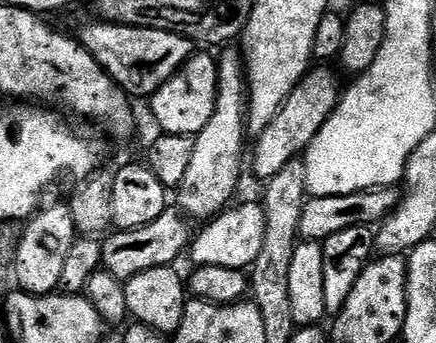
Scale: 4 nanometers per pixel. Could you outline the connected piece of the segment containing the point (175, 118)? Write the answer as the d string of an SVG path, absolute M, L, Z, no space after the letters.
M196 53L161 89L150 96L151 115L159 126L160 132L169 135L199 135L205 125L209 125L209 117L213 117L213 105L217 101L217 69L216 56Z

